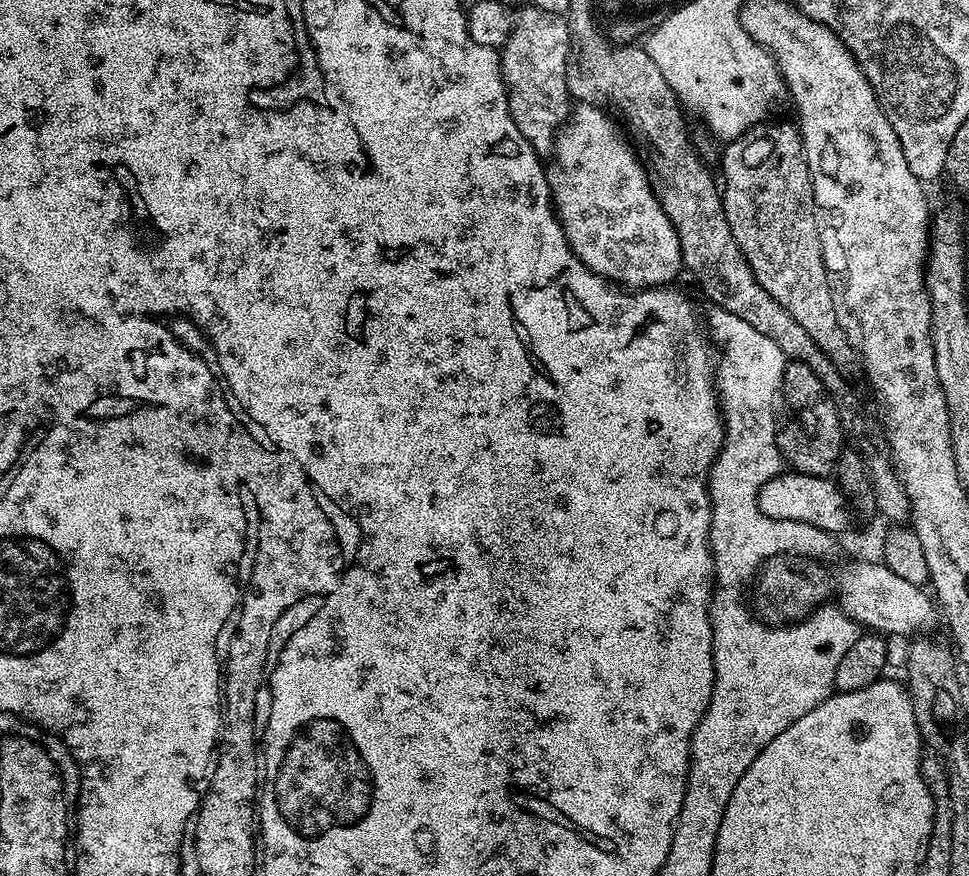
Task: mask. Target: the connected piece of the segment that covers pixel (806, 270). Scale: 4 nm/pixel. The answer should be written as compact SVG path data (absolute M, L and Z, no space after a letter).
M795 123L755 124L739 140L722 148L722 195L724 213L734 238L754 270L754 278L814 338L842 373L851 373L858 352L848 345L848 336L840 329L832 288L828 285L828 268L824 265L824 248L816 229L818 209L812 198L812 179L804 157L804 143Z

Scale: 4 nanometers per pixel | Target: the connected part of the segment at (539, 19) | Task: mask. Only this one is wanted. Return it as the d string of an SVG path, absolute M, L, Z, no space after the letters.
M525 6L524 9L521 10L520 16L518 12L518 19L513 23L512 25L512 32L510 35L508 35L508 41L504 43L503 48L499 49L500 54L500 69L502 70L502 74L504 75L504 85L506 86L506 90L508 91L508 109L510 110L510 114L514 118L514 126L518 126L518 130L522 130L522 138L526 138L526 142L530 142L530 146L534 146L534 150L541 158L548 158L551 157L553 151L554 151L554 145L556 142L556 133L559 132L561 124L564 123L565 120L568 119L568 114L570 111L570 97L568 95L568 87L566 86L566 70L568 69L568 61L570 59L570 34L568 33L568 20L565 19L564 16L555 16L554 14L550 14L549 12L546 12L544 10L538 10L537 8L533 8L531 6Z

